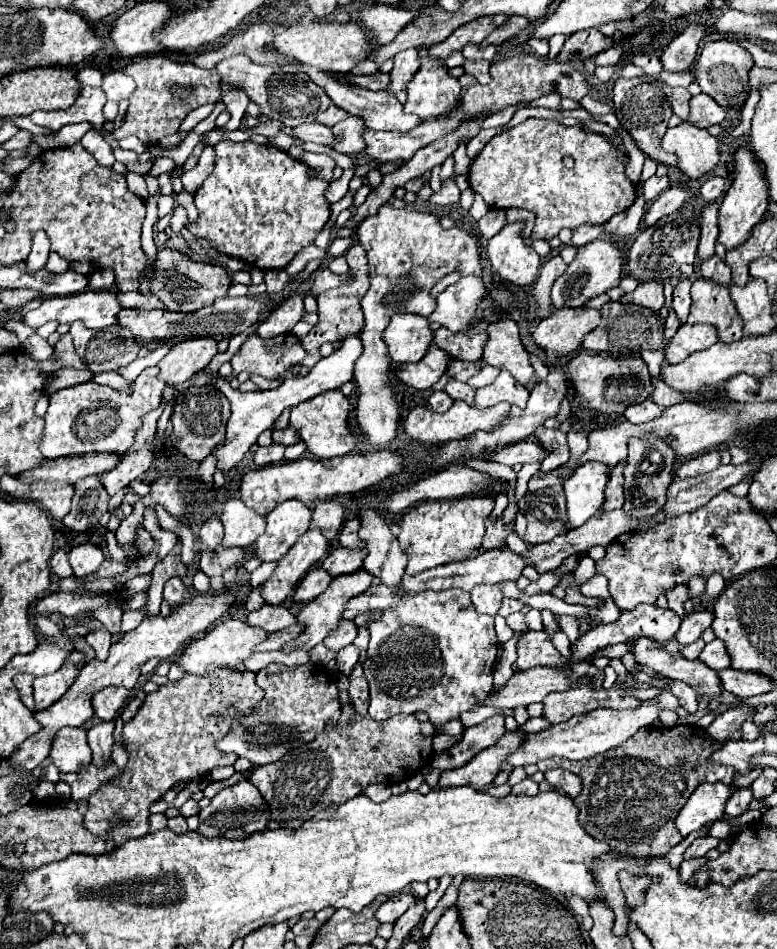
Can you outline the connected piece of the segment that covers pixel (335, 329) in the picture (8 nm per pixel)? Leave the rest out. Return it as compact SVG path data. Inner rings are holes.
M363 276L363 278L355 278L351 282L343 282L339 284L339 288L331 288L331 290L325 290L317 296L317 304L319 304L319 324L303 338L303 348L307 350L307 356L301 364L305 366L315 366L321 358L319 354L319 346L325 344L325 342L339 342L343 340L345 336L349 334L357 334L361 330L361 324L363 324L363 310L359 306L359 300L363 296L363 292L367 292L369 288L369 280Z

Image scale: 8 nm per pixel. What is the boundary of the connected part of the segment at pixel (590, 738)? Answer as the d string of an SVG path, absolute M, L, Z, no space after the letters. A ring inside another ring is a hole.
M663 692L657 698L641 700L637 704L637 708L633 708L633 710L615 710L615 708L591 710L591 712L579 714L579 716L567 720L567 722L553 724L551 728L547 728L543 732L529 734L527 740L521 744L521 748L507 758L507 762L511 766L527 766L527 764L537 764L539 760L545 760L545 758L551 758L551 756L563 756L563 758L569 758L569 760L591 758L595 754L603 754L607 750L623 744L639 728L651 726L653 722L659 720L659 714L663 710L677 710L679 706L681 706L681 702L675 694Z

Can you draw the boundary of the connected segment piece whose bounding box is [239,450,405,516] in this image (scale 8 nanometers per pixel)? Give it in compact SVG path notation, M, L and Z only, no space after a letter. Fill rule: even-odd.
M377 450L369 454L347 454L339 458L327 458L327 460L295 460L287 464L271 464L257 470L249 470L241 480L241 494L245 498L245 504L259 512L261 516L267 516L277 504L283 500L301 500L303 504L311 506L317 500L329 500L341 494L359 494L367 488L375 486L379 480L399 474L403 468L403 458L391 450Z

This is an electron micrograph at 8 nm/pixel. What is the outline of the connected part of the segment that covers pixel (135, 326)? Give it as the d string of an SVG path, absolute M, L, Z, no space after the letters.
M267 294L257 296L241 296L241 298L219 298L211 306L205 306L197 312L183 314L183 312L167 312L167 310L139 310L139 308L123 308L117 316L117 324L121 328L129 328L141 348L147 348L149 344L165 344L167 348L179 344L181 340L191 338L203 338L211 336L213 340L229 340L235 334L245 332L253 322L257 322L259 312L263 306L269 304Z

